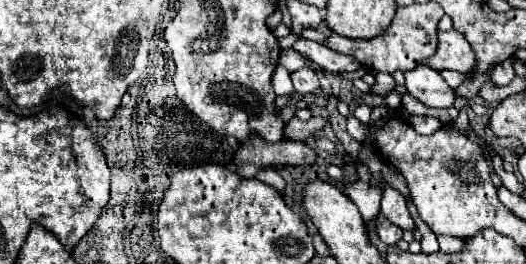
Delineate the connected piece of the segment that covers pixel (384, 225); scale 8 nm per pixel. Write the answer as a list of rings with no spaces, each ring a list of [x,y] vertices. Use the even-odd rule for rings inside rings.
[[[383,214],[377,216],[377,220],[375,220],[375,230],[377,230],[381,242],[387,244],[387,246],[397,244],[397,242],[403,238],[403,230],[397,228],[395,224],[391,224]]]

